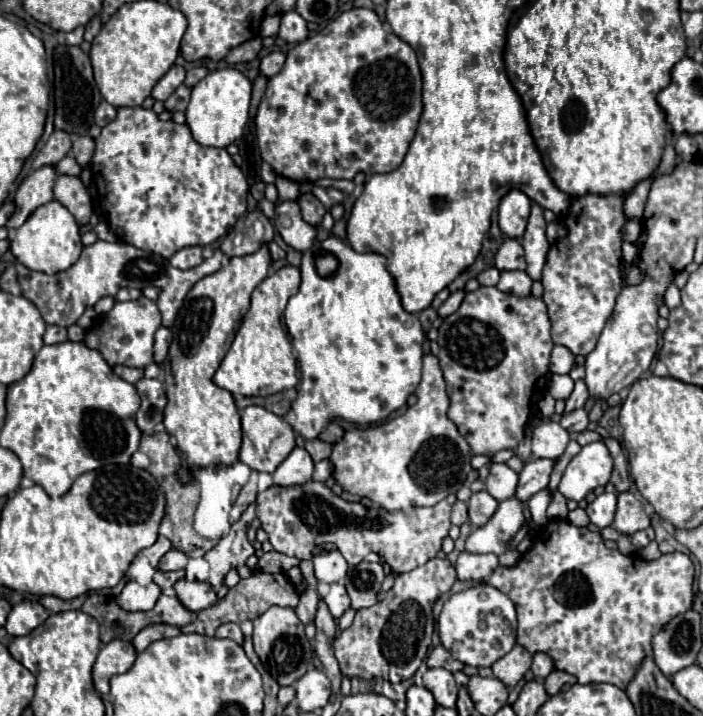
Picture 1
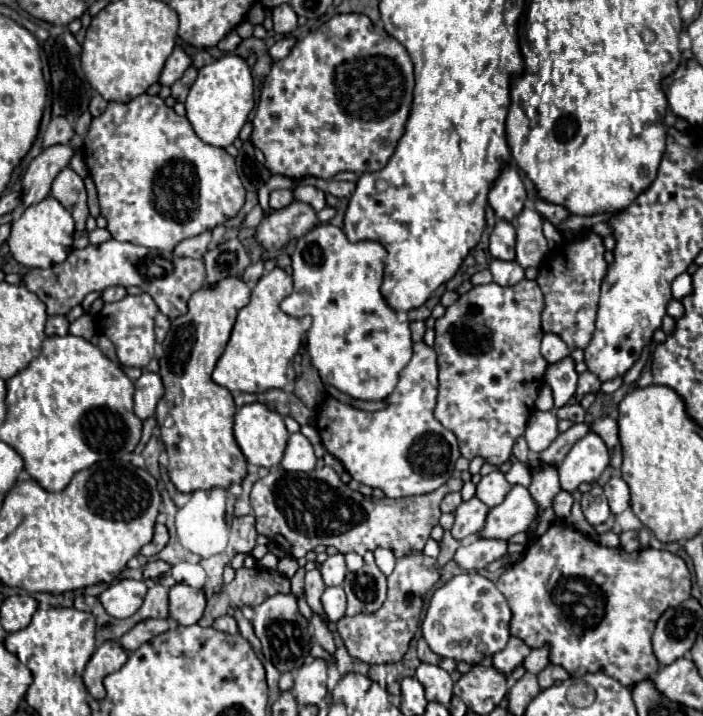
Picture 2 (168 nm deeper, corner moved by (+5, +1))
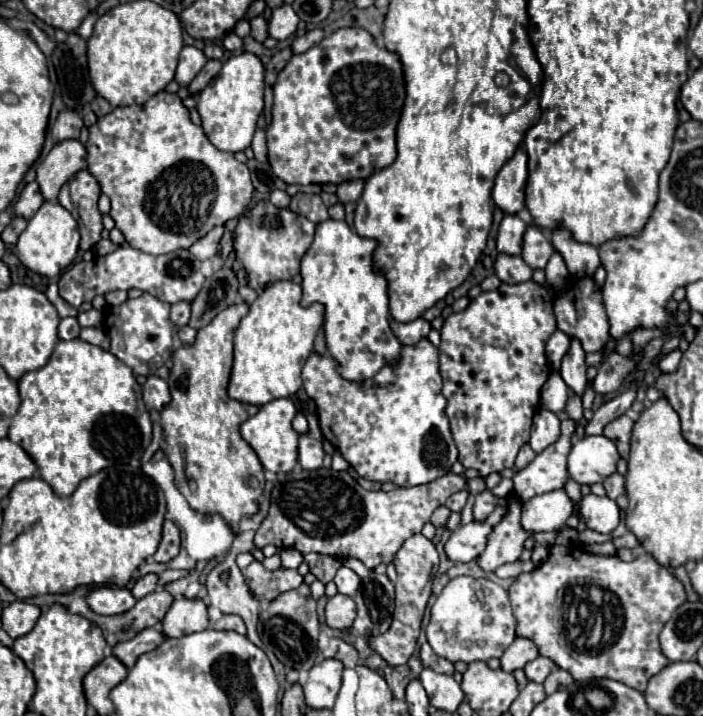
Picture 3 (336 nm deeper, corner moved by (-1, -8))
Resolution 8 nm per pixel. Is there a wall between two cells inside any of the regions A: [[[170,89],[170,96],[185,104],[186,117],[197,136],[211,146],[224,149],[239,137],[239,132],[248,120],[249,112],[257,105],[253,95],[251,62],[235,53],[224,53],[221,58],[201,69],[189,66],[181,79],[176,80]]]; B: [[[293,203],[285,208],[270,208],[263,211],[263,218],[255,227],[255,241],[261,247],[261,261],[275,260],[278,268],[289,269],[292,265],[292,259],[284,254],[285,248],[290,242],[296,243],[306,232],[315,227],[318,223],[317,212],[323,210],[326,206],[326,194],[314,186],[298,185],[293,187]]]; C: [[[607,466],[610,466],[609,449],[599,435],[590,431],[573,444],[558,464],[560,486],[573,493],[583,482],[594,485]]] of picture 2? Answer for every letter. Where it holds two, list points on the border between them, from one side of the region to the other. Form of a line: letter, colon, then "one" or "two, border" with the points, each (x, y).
A: two, border (198, 69), (190, 86), (184, 102)
B: two, border (294, 201), (307, 203), (315, 213)
C: one

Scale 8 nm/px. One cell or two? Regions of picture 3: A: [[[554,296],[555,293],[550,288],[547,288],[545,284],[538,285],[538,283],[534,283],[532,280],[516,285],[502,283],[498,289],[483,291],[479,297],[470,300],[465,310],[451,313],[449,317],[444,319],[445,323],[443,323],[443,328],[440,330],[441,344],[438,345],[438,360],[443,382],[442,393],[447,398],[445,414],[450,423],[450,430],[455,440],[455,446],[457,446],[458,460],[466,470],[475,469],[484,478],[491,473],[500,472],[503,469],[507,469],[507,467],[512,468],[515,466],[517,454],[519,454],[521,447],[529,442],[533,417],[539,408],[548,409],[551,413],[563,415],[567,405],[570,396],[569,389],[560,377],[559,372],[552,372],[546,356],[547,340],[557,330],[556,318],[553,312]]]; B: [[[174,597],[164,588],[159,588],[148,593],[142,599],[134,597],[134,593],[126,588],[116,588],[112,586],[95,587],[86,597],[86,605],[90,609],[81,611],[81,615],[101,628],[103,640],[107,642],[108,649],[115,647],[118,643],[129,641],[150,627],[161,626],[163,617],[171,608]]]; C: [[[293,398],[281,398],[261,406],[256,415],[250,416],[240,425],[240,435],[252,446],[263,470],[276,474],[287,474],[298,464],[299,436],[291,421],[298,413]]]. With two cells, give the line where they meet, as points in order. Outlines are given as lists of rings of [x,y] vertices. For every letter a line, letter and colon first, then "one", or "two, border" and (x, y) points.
A: two, border (552, 372), (542, 385), (539, 394), (540, 407)
B: two, border (137, 600), (132, 608), (113, 615), (99, 614), (90, 609)
C: one

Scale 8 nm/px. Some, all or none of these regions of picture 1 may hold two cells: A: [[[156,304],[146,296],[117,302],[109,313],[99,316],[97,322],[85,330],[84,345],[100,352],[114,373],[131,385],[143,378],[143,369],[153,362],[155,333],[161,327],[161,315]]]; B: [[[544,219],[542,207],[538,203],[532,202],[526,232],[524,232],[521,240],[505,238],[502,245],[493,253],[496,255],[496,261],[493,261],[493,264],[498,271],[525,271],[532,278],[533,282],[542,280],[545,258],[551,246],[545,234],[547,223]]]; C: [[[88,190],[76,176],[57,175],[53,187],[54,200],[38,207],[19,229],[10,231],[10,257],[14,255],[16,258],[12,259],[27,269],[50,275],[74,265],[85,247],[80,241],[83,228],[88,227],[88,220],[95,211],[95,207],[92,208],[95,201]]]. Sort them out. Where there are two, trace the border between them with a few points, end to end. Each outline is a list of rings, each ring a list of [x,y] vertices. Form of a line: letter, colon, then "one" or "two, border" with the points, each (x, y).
A: two, border (113, 368), (117, 364), (123, 364), (142, 369)
B: two, border (520, 240), (519, 243), (524, 251), (525, 270)
C: two, border (54, 200), (57, 200), (73, 216), (74, 220), (83, 227)

